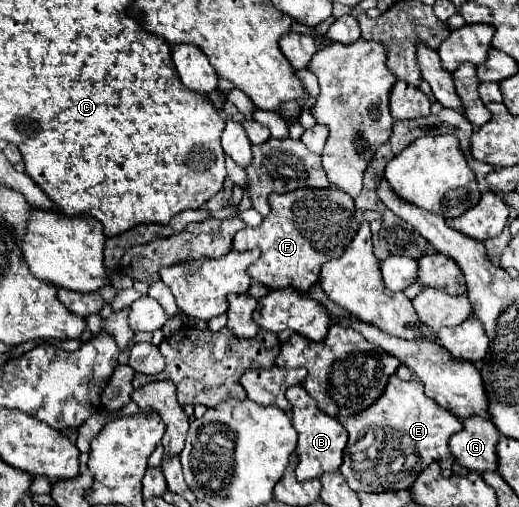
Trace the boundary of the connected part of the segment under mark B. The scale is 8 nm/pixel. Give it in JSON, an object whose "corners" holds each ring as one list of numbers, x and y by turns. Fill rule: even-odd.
{"corners":[[290,386,290,390,286,390,286,398,292,404,292,424,298,432,296,454,298,454,300,462,296,466,296,478,300,482,304,482,304,480,320,478,322,474,338,472,340,464,342,464,344,446,348,442,346,428,336,418,322,414,322,410,318,410,314,398,310,398,306,394,306,390,302,390,302,386]]}

